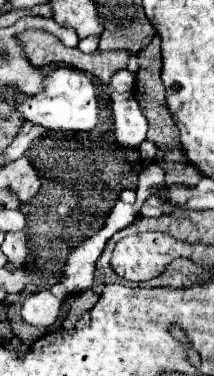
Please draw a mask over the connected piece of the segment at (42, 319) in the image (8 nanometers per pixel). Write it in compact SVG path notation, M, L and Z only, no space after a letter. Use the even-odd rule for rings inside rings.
M50 291L34 293L22 305L22 319L42 329L54 325L58 313L60 313L60 301Z

